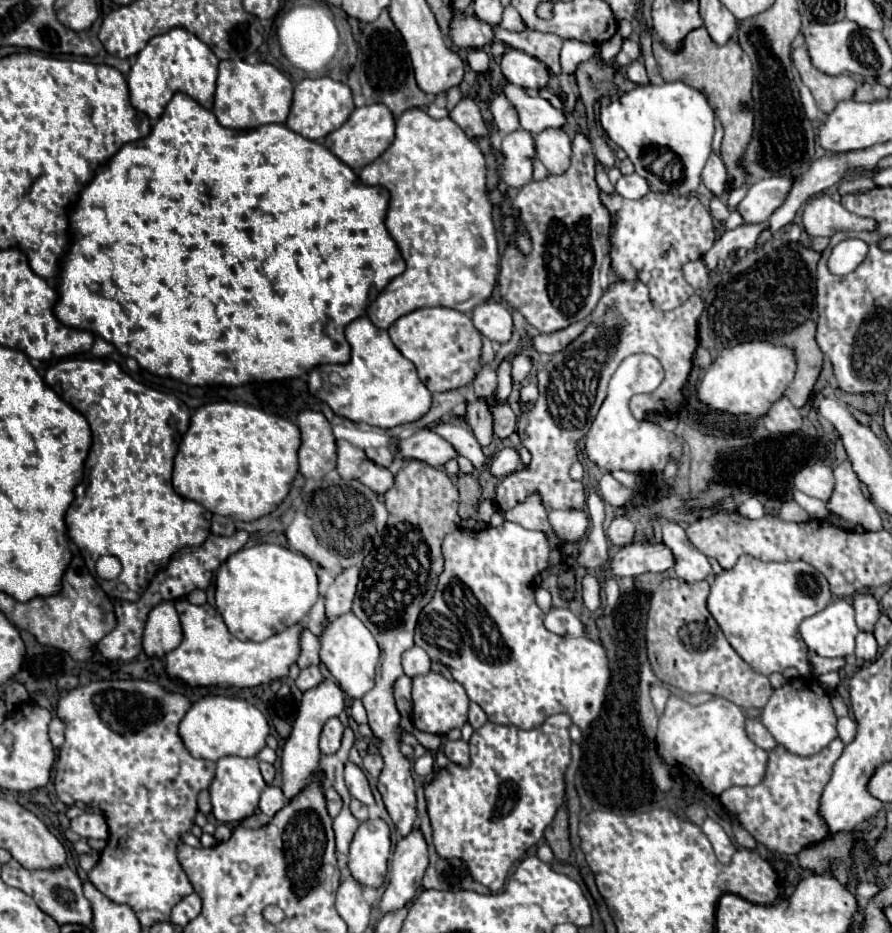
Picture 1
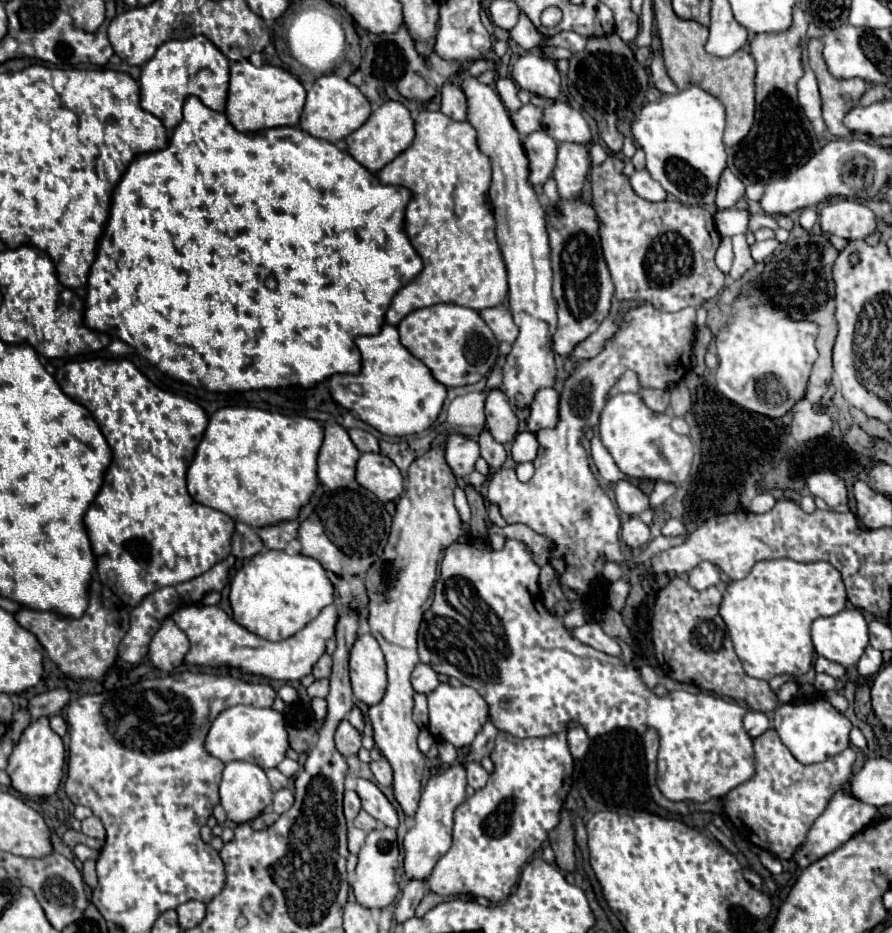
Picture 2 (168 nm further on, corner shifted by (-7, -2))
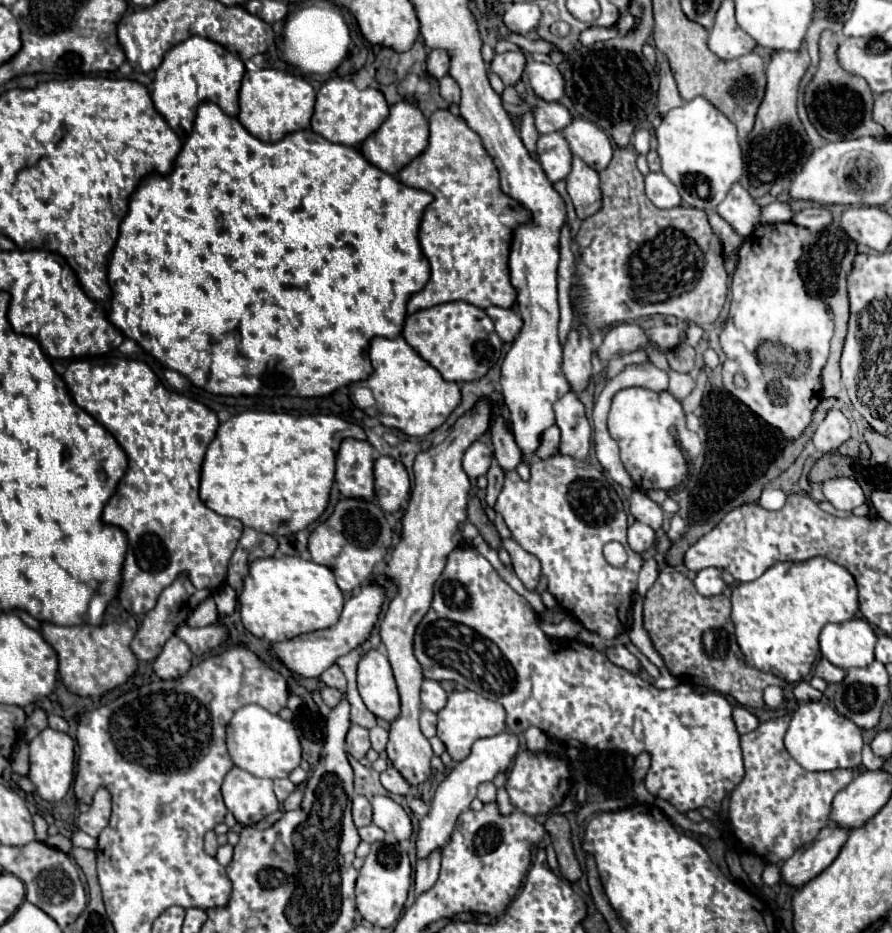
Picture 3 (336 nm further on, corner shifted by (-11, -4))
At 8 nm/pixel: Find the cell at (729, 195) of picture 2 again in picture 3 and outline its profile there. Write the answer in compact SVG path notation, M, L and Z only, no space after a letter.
M734 183L728 191L726 199L718 205L718 213L744 237L754 231L754 223L758 221L760 207L754 203L750 193L740 185Z

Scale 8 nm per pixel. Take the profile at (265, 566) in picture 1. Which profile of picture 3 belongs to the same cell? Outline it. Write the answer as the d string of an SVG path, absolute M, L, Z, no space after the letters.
M274 555L268 559L256 559L250 565L238 603L242 625L252 635L276 643L334 625L342 611L344 595L328 567L302 557Z

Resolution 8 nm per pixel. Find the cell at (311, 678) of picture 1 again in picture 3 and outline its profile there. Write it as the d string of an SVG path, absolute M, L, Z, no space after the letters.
M322 687L320 689L320 695L322 695L322 701L328 707L334 707L340 701L340 691L338 689L332 689L332 687Z

